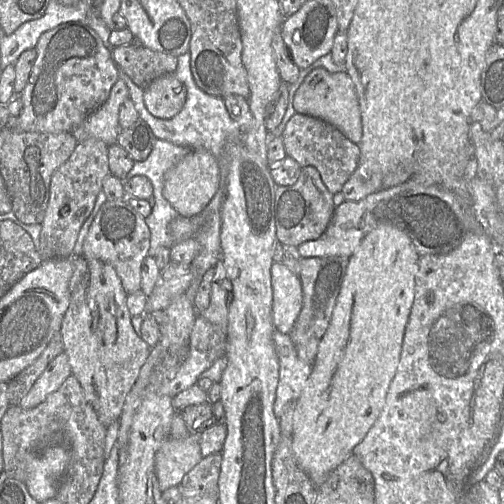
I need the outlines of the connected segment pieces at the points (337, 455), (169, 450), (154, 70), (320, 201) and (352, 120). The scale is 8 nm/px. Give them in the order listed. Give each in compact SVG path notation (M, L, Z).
M379 225L365 236L358 249L349 258L349 264L337 297L329 327L320 340L318 354L316 355L316 359L313 363L312 372L296 402L293 417L293 454L300 469L309 477L316 487L325 483L330 474L347 458L353 455L354 447L366 436L385 405L390 384L396 374L400 361L405 329L414 302L415 278L418 271L420 257L421 256L418 254L412 241L405 232L392 225Z
M188 435L183 439L168 437L155 456L155 472L162 492L172 486L178 486L183 477L202 459L198 436Z
M137 42L112 48L111 57L137 86L147 87L153 80L175 73L178 57L151 50Z
M313 166L303 167L294 185L276 185L275 223L277 240L283 245L299 247L304 242L318 239L327 229L334 210L333 194L323 183L318 170Z
M324 68L315 69L297 90L294 109L299 114L312 116L333 125L357 145L361 142L361 111L355 85L347 72L330 73Z

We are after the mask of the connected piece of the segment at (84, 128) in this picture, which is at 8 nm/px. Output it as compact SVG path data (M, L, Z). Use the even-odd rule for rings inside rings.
M121 79L111 88L108 99L73 132L77 141L96 138L111 146L117 142L121 130L118 122L120 106L129 97L129 90Z

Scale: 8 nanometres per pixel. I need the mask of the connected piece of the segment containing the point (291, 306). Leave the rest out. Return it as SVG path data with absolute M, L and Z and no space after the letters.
M283 263L271 267L273 288L272 318L275 330L289 334L303 307L303 289L300 277Z

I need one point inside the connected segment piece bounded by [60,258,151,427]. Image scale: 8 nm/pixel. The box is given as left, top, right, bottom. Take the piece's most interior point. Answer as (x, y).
(105, 353)

